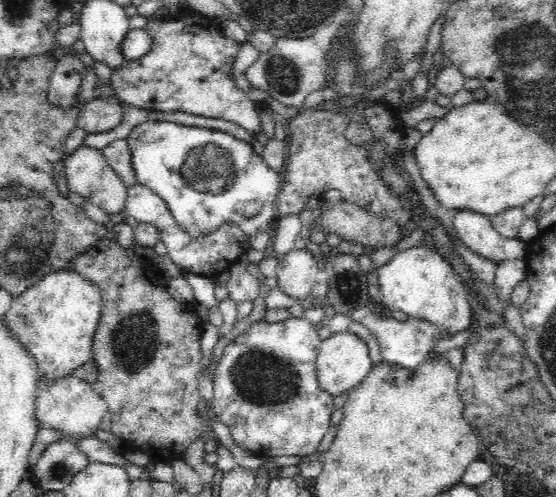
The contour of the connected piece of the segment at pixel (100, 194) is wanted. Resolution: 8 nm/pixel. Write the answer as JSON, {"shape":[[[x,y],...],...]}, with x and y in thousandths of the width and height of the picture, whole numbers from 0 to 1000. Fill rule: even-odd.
{"shape":[[[147,292],[115,318],[115,352],[124,384],[147,394],[162,404],[167,414],[182,419],[194,431],[214,431],[225,419],[228,402],[228,374],[218,356],[191,326],[182,300],[162,298]]]}

